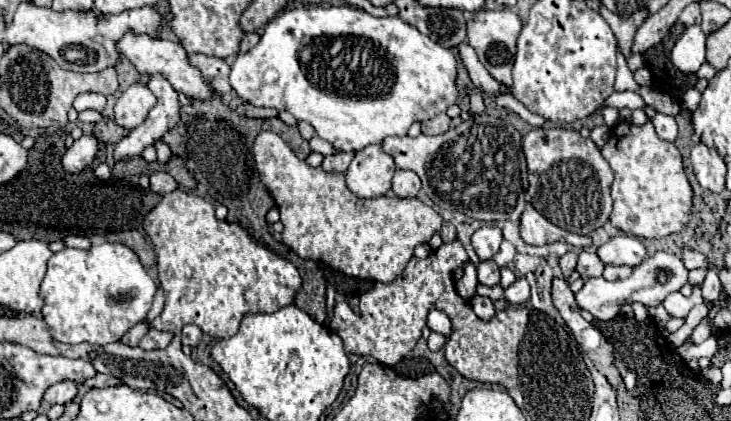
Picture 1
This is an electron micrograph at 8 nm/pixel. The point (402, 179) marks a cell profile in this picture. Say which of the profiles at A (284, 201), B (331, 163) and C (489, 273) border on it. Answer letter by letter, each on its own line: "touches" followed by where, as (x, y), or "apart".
A: touches (407, 197)
B: apart
C: apart

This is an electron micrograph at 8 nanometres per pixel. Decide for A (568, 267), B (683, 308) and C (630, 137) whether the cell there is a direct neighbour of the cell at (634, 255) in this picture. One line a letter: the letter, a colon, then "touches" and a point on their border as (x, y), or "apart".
A: apart
B: apart
C: touches (634, 235)

